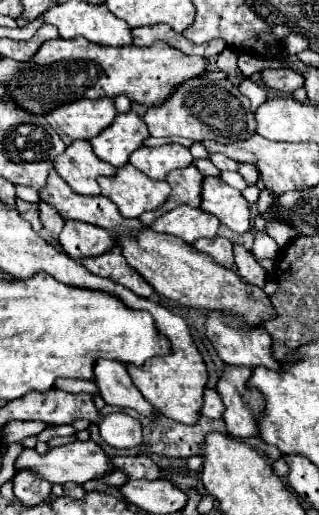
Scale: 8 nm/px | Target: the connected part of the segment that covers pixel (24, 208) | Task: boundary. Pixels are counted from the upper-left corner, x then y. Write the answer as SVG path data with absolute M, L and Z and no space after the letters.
M16 199L16 209L18 209L18 213L32 225L34 231L40 231L40 229L42 229L40 211L38 211L38 205L36 205L36 203L26 203L26 201L22 201L22 199Z

